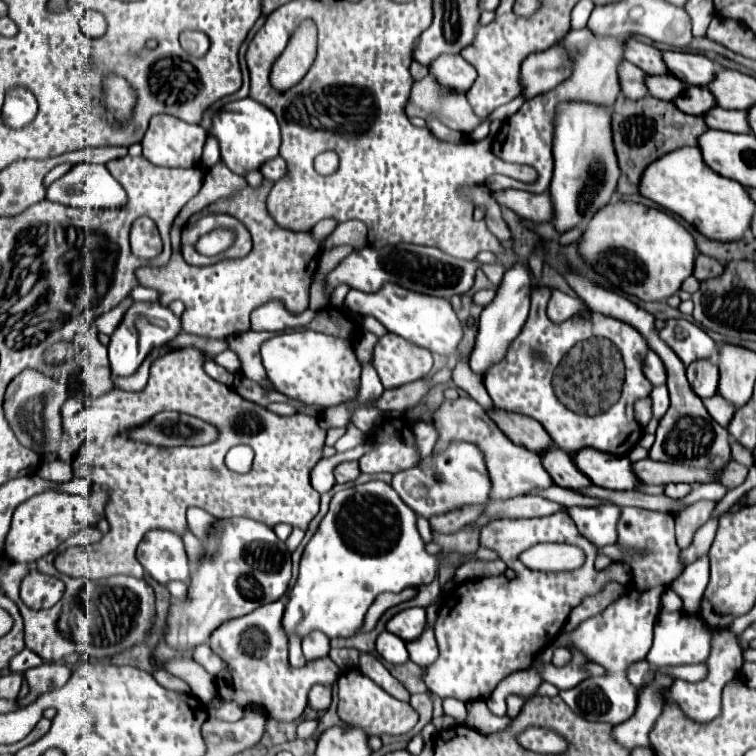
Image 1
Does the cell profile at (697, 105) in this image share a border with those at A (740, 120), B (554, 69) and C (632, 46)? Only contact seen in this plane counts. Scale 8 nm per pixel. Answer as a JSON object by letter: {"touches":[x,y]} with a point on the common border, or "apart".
{"A":{"touches":[708,110]},"B":"apart","C":"apart"}

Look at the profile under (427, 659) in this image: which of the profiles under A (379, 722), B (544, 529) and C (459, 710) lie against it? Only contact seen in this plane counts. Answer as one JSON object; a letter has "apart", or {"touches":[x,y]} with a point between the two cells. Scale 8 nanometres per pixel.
{"A":"apart","B":{"touches":[437,648]},"C":"apart"}

